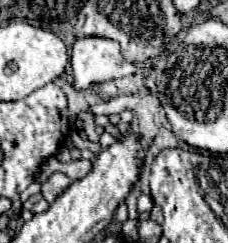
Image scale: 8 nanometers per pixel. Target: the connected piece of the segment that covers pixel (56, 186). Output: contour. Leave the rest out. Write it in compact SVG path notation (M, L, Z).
M53 173L53 175L43 183L41 195L45 197L47 203L53 203L71 183L73 183L73 179L69 179L65 173Z

